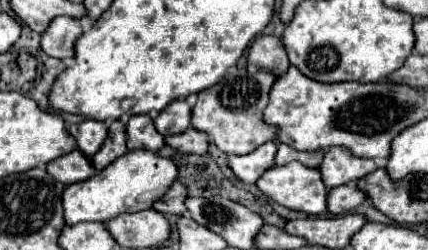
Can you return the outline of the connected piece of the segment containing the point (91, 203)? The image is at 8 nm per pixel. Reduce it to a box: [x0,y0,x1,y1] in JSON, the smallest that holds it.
[62,151,178,225]

